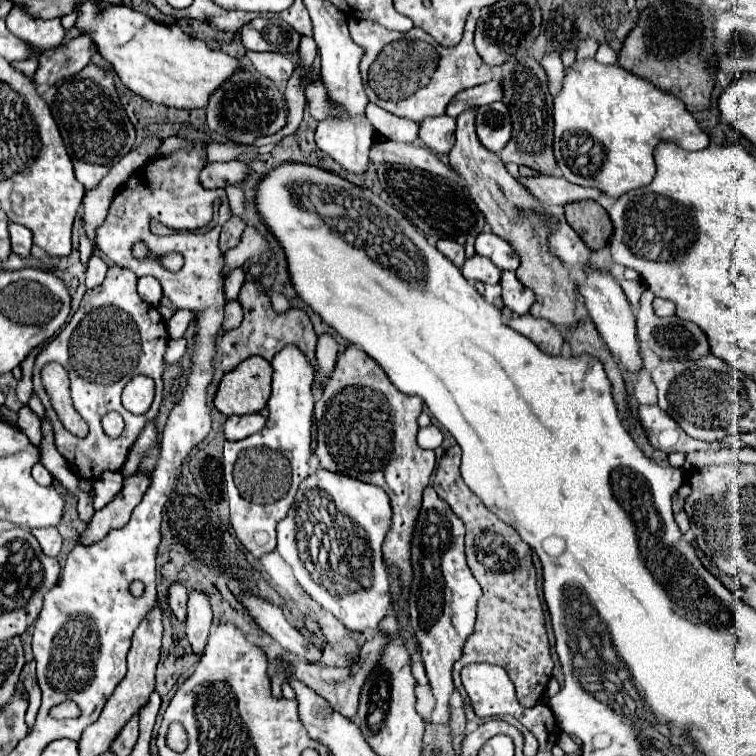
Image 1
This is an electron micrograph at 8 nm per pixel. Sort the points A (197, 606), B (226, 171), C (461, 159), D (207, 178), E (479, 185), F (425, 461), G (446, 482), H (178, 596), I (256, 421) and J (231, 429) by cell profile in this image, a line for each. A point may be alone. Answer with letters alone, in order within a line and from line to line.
A
B D
C E
F
G
H
I J

